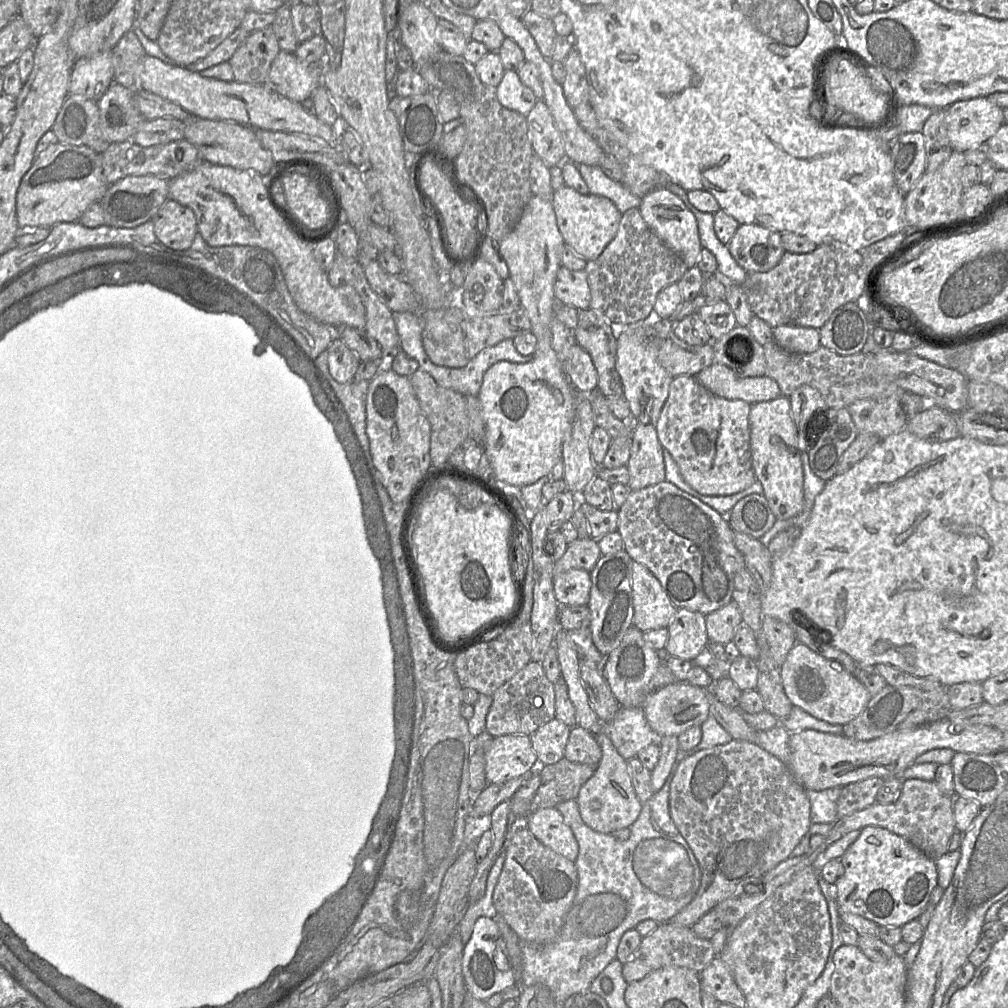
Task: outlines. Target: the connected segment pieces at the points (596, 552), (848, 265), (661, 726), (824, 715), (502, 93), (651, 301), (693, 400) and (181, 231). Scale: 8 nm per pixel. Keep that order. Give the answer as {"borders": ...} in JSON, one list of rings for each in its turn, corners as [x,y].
{"borders":[[[[590,537],[576,539],[568,544],[563,556],[554,562],[554,577],[569,569],[583,569],[590,572],[597,563],[601,551],[597,541]]],[[[831,242],[817,246],[810,253],[784,252],[779,263],[771,270],[748,273],[740,288],[746,295],[753,315],[764,320],[770,327],[793,325],[820,329],[837,308],[859,299],[864,292],[867,273],[867,261],[860,251],[840,242]]],[[[674,682],[652,691],[641,709],[646,720],[660,736],[678,736],[692,726],[701,726],[710,715],[709,688],[697,687],[688,682]]],[[[797,642],[781,665],[780,675],[784,691],[793,706],[830,724],[845,725],[864,710],[872,696],[855,675],[837,671],[833,663],[834,661]]],[[[505,70],[501,82],[496,87],[496,95],[505,108],[524,116],[538,101],[532,90],[521,82],[518,73],[513,70]]],[[[638,208],[622,214],[616,236],[595,260],[587,261],[587,274],[591,293],[590,308],[601,313],[613,326],[627,326],[638,321],[651,320],[657,295],[666,286],[677,283],[687,271],[683,260],[665,245],[644,221]]],[[[678,375],[673,377],[670,386],[667,400],[661,410],[659,419],[656,424],[657,436],[662,447],[669,451],[673,459],[678,465],[684,481],[700,494],[707,496],[728,496],[739,493],[749,488],[756,480],[755,473],[752,467],[751,459],[751,438],[750,438],[750,414],[751,404],[743,400],[729,400],[716,395],[713,395],[706,390],[696,379],[696,376]]],[[[172,199],[166,200],[149,221],[154,224],[154,232],[158,240],[173,250],[188,249],[198,233],[197,220],[193,210]]]]}

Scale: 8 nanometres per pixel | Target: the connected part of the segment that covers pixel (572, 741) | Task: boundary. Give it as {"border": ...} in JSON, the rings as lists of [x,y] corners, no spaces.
{"border":[[[578,726],[571,728],[564,754],[570,762],[588,764],[594,768],[602,758],[602,750],[595,736]]]}

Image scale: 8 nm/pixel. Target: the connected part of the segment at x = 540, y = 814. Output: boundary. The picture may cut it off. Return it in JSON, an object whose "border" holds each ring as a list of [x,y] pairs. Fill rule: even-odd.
{"border":[[[541,808],[528,813],[521,823],[542,844],[575,862],[579,851],[578,842],[571,828],[565,823],[563,816],[556,808]]]}

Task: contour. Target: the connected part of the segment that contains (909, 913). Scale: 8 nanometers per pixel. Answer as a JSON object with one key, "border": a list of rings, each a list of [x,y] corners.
{"border":[[[866,826],[840,858],[844,873],[833,886],[834,900],[841,911],[860,915],[879,926],[902,927],[919,918],[938,885],[935,860],[885,828]]]}

